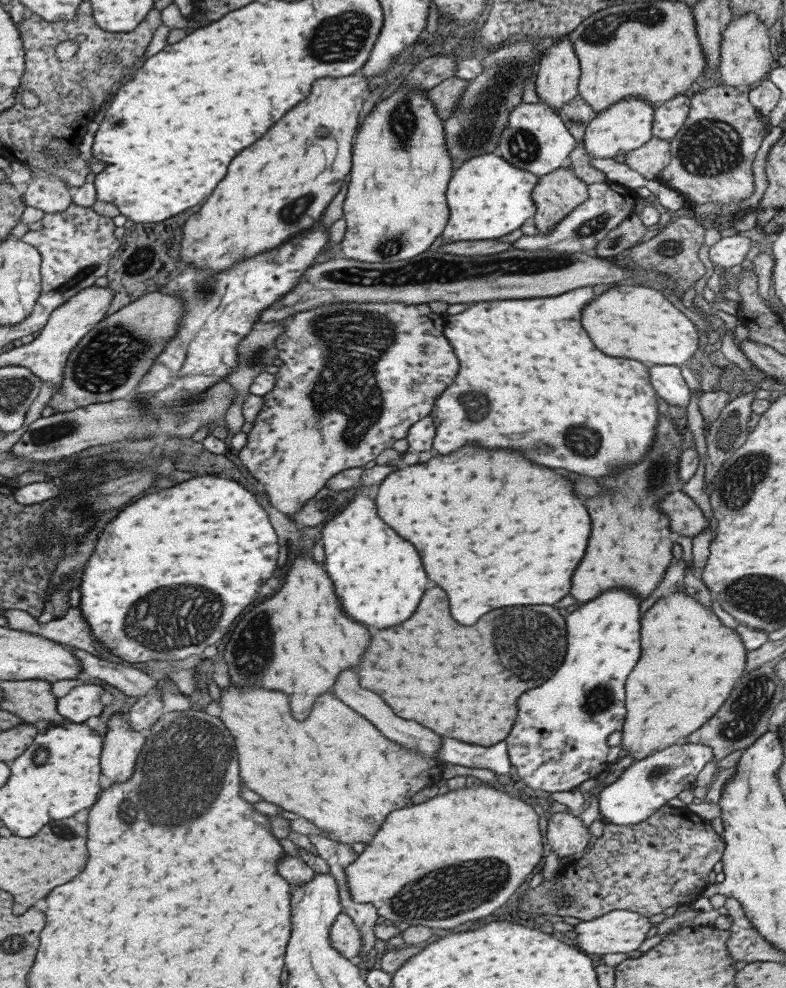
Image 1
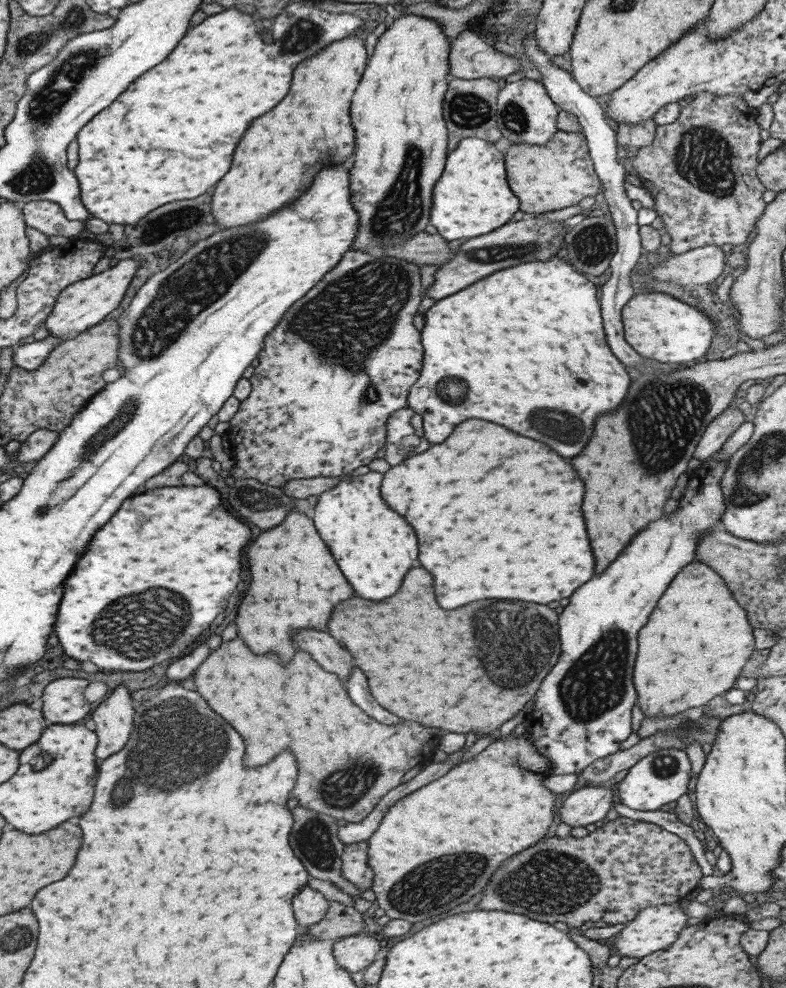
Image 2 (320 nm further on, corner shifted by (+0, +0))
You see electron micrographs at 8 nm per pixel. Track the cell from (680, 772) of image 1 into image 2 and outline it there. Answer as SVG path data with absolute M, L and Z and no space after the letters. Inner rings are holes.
M659 749L641 758L627 770L623 779L615 784L615 794L620 803L631 810L657 810L659 806L676 801L687 792L690 770L691 763L683 749Z

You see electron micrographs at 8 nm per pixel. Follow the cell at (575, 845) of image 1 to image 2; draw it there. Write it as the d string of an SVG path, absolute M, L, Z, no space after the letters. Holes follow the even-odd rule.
M607 782L596 787L581 787L565 798L559 818L567 828L591 828L607 814L613 803L615 784Z

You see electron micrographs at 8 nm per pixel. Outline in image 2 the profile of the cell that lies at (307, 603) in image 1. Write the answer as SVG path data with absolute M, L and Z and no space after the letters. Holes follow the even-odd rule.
M292 508L277 526L261 532L245 546L251 582L239 604L235 624L237 636L253 654L275 652L285 664L285 660L291 660L293 656L287 632L291 634L299 628L325 630L333 604L351 596L351 586L337 570L327 546L317 534L311 520Z

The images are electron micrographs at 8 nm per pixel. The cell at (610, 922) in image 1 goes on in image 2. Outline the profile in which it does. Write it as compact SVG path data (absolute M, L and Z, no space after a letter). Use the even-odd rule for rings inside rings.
M679 902L670 905L660 904L640 910L625 927L610 939L611 952L621 957L641 957L668 947L680 934L687 922L685 908L679 907Z

